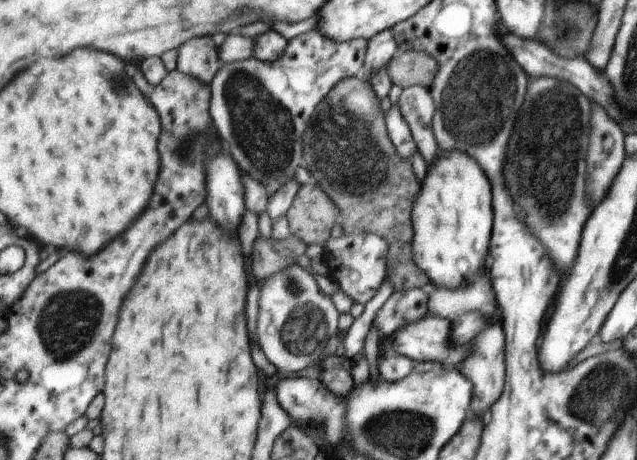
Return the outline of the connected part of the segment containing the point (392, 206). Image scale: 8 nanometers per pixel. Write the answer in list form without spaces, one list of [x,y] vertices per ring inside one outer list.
[[[345,77],[333,85],[321,102],[321,110],[317,110],[317,118],[313,118],[309,130],[305,130],[304,152],[302,164],[310,173],[311,181],[340,207],[338,224],[342,234],[373,233],[388,243],[389,270],[386,270],[386,276],[392,290],[421,289],[431,283],[429,275],[414,261],[412,251],[411,210],[421,188],[421,178],[417,178],[417,166],[413,166],[413,162],[396,154],[385,128],[385,106],[381,106],[381,98],[377,98],[374,86],[365,77]]]

